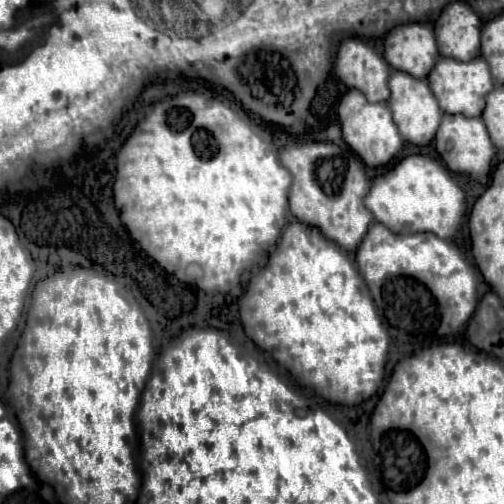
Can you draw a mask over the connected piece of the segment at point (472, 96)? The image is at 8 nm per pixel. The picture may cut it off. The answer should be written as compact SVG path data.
M440 57L432 73L428 75L428 83L444 113L462 113L464 117L478 117L478 113L482 113L482 105L486 105L486 93L494 89L490 69L482 57L476 57L468 63L458 61L458 59Z

